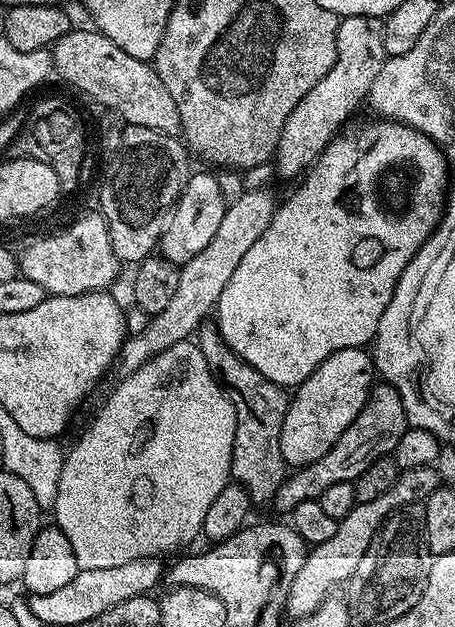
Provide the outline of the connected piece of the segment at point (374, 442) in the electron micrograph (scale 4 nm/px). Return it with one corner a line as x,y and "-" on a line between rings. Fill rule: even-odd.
377,382
366,397
366,405
362,405
362,413
350,421
346,433
334,441
332,448
318,457
318,461
295,468
285,478
283,485
276,491
274,506
284,513
291,513
298,505
302,505
302,501
319,499
322,489
330,489
330,485
352,483
374,461
391,456
402,433
409,426
400,392
386,382

